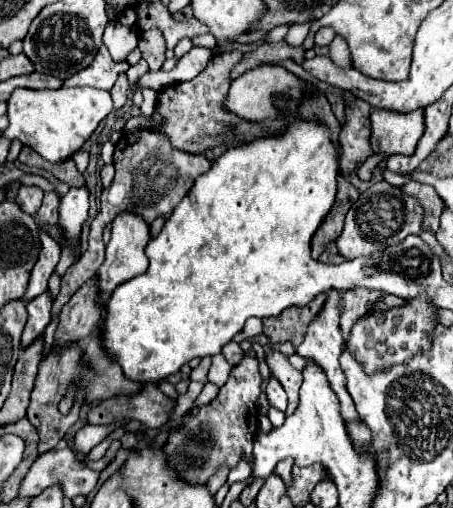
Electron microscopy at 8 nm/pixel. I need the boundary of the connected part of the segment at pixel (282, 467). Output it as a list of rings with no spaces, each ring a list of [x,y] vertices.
[[[285,458],[285,460],[281,460],[279,464],[277,464],[277,468],[275,468],[275,474],[281,474],[281,478],[285,480],[285,484],[293,484],[293,460],[289,460],[289,458]]]

